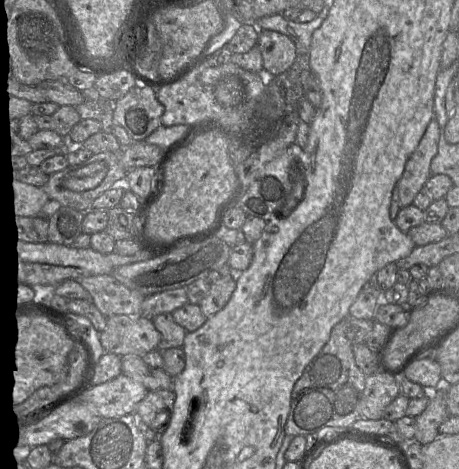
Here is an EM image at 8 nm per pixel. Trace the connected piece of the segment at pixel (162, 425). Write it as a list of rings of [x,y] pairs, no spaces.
[[[172,389],[148,391],[133,414],[138,414],[159,437],[170,424],[174,401],[175,394]]]

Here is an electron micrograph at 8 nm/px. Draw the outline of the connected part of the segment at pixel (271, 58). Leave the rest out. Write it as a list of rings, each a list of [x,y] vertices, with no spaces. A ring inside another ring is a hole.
[[[259,30],[257,44],[263,58],[264,74],[278,76],[295,62],[297,50],[290,37],[271,30]]]

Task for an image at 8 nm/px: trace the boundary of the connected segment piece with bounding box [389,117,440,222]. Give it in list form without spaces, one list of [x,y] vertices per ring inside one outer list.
[[[433,117],[417,148],[408,158],[403,174],[393,189],[389,209],[389,216],[393,222],[402,207],[413,204],[415,196],[431,176],[430,164],[438,152],[439,139],[440,127]]]

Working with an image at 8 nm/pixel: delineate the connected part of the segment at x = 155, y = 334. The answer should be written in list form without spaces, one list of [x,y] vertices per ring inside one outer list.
[[[128,315],[106,317],[106,327],[99,334],[105,352],[123,356],[143,356],[158,349],[161,334],[152,319]]]

